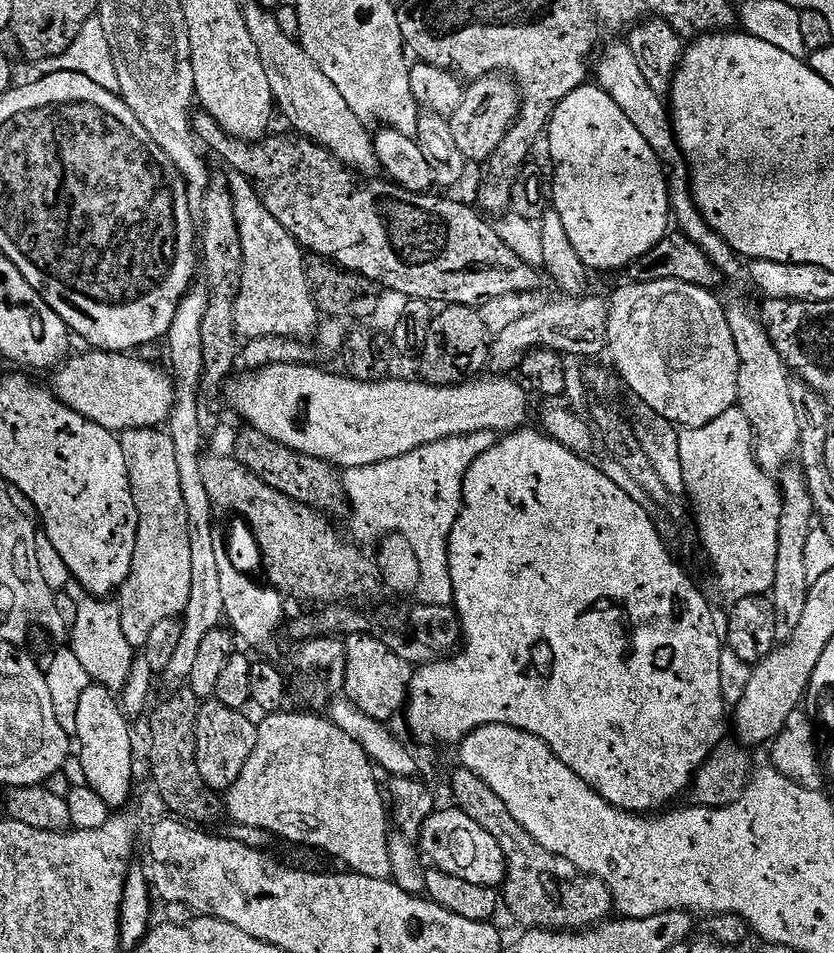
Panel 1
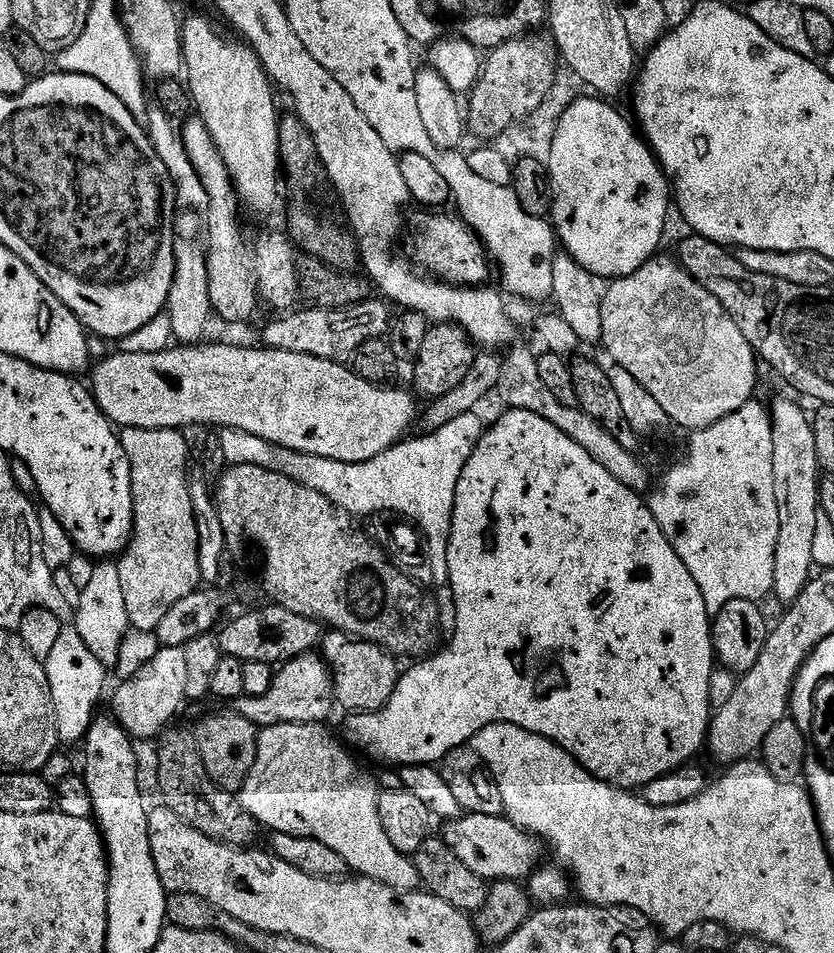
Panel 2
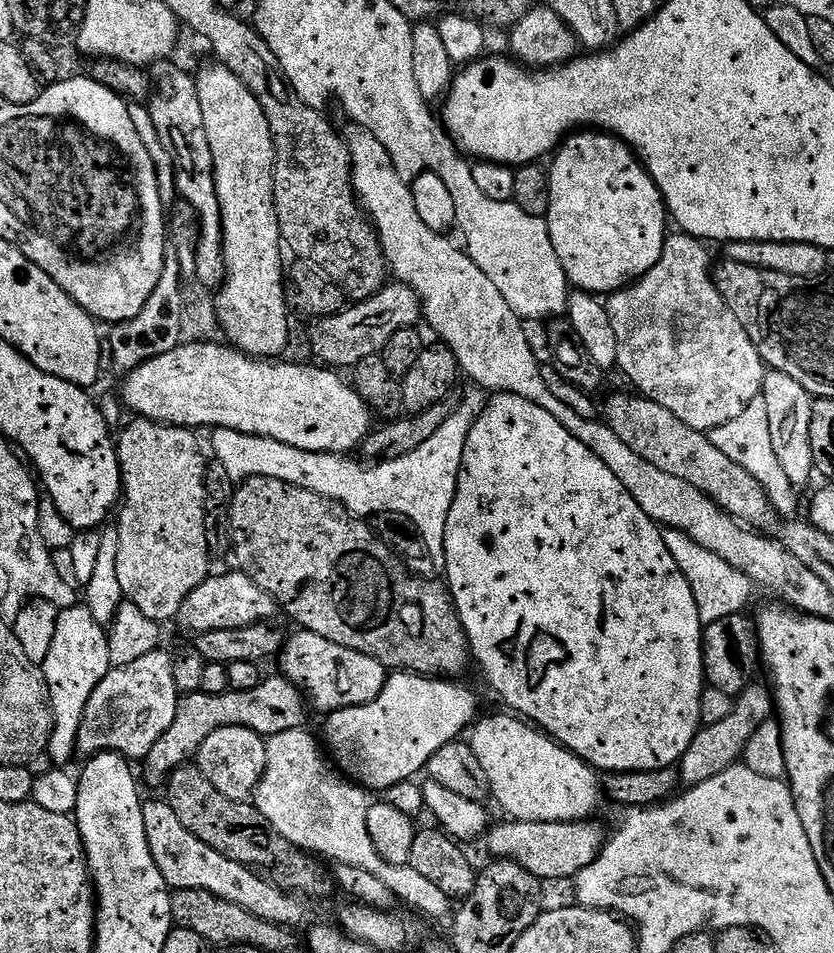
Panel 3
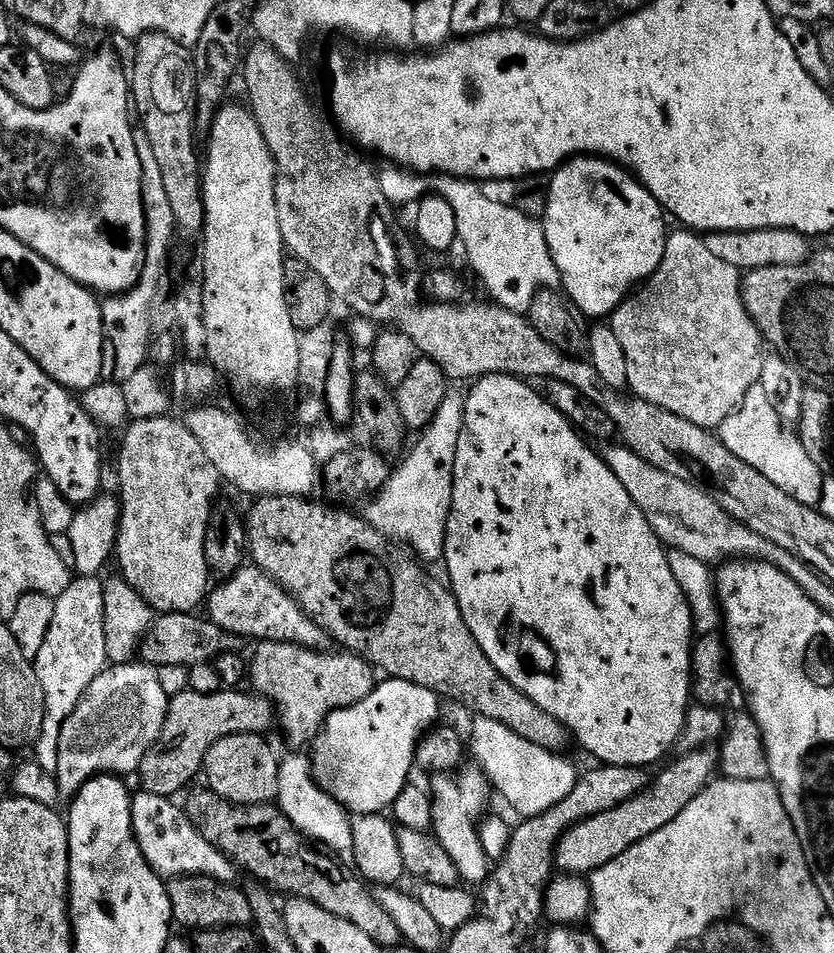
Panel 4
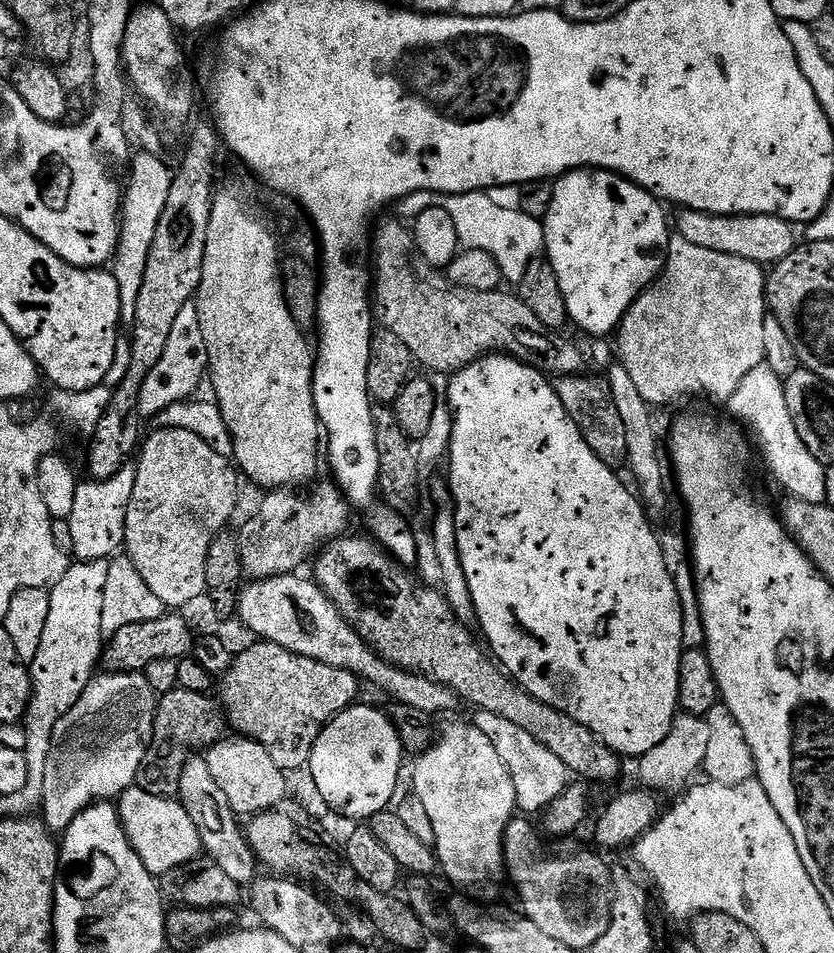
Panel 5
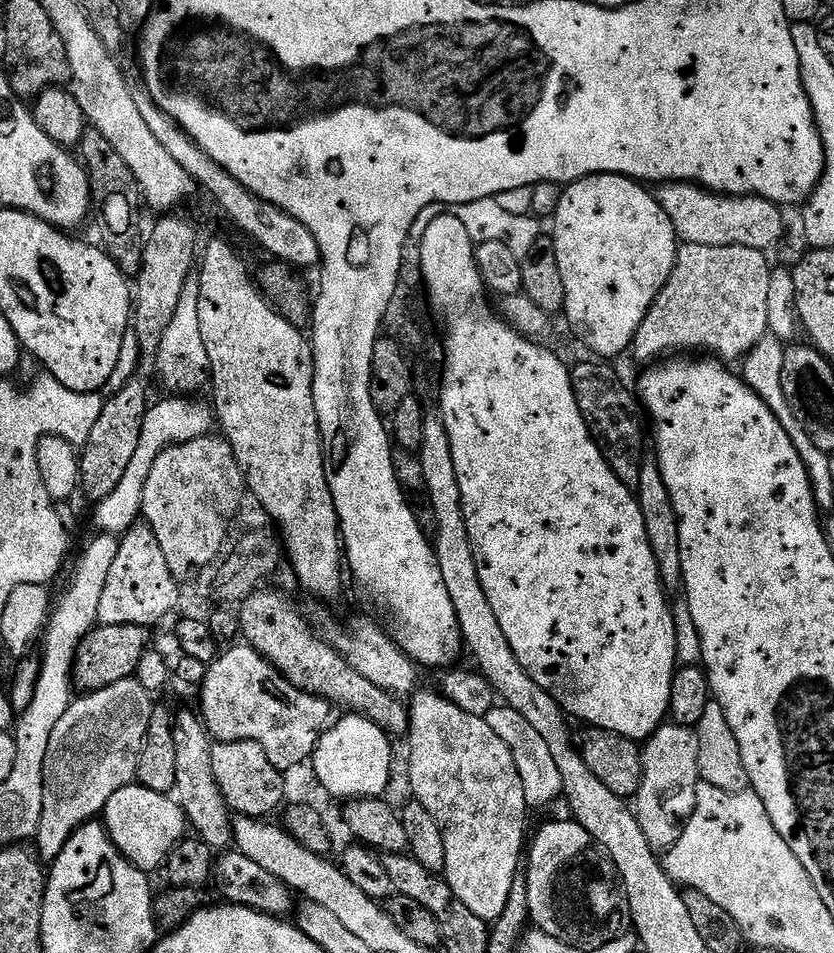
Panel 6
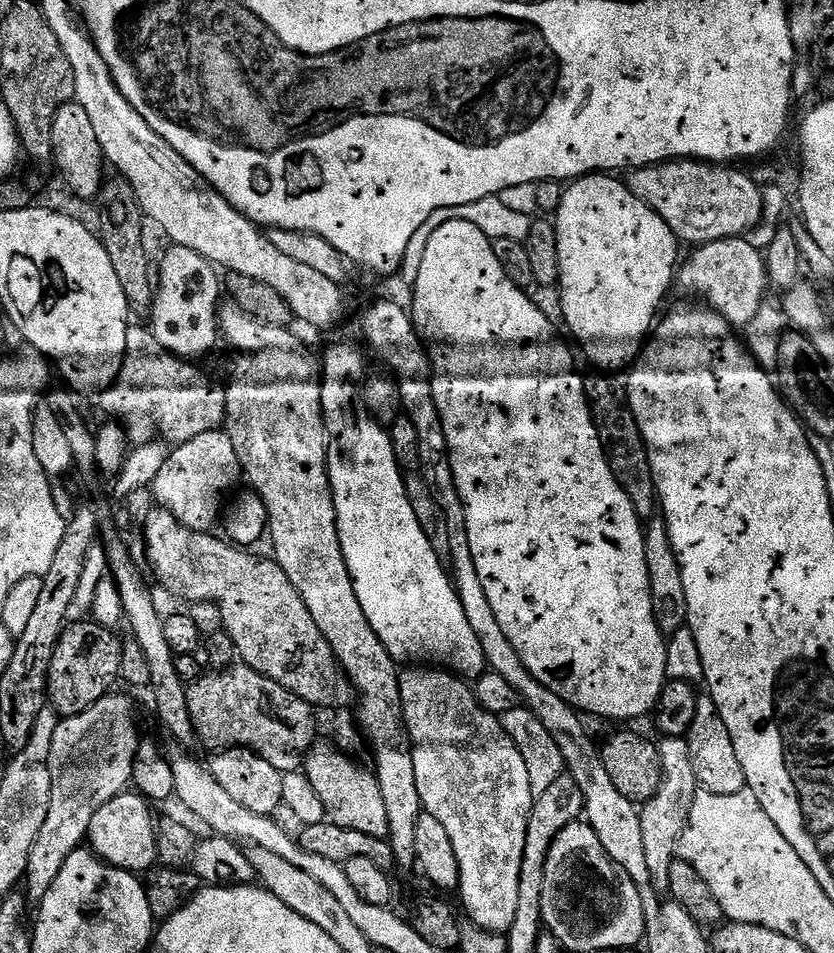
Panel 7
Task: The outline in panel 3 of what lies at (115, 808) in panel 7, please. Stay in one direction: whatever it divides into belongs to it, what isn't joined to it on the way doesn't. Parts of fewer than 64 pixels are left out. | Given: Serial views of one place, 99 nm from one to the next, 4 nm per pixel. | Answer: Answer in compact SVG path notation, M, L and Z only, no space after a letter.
M149 799L144 805L142 822L146 826L146 842L150 842L150 854L154 854L154 862L169 889L206 890L226 902L234 902L234 906L242 906L242 910L250 910L250 914L258 914L258 918L272 924L297 926L303 922L303 899L277 888L271 879L247 868L245 864L230 862L230 858L218 854L218 850L210 850L202 838L194 838L194 834L178 822L178 814L174 814L167 799Z

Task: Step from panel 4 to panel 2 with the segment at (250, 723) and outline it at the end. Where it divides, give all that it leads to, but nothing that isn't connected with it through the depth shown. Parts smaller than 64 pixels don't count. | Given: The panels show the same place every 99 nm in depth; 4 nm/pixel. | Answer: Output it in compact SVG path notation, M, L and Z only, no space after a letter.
M309 654L279 665L270 690L262 698L244 696L235 701L234 712L263 730L275 724L324 724L335 704L336 690L329 665L319 655Z

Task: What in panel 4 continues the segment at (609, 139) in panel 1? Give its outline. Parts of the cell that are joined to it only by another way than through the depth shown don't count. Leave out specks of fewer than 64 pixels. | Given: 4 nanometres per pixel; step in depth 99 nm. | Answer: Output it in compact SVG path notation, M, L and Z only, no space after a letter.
M598 156L575 157L551 173L550 198L542 223L546 246L550 246L552 261L560 275L563 295L581 317L600 316L596 318L611 317L633 289L656 273L662 254L666 254L670 231L664 209L639 180L628 169Z

